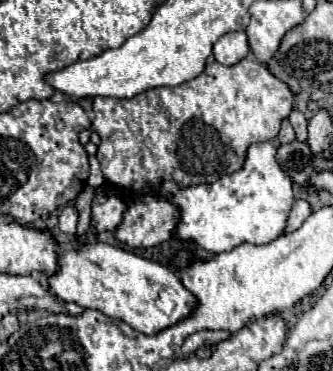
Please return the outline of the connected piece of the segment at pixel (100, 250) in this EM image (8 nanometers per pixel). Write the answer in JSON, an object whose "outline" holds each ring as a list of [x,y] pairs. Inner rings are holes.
{"outline":[[[88,242],[68,252],[58,252],[58,270],[44,276],[44,280],[50,292],[64,302],[76,302],[82,308],[120,318],[142,334],[156,334],[156,330],[164,330],[164,326],[174,326],[196,306],[196,298],[184,290],[170,268],[102,242]]]}

